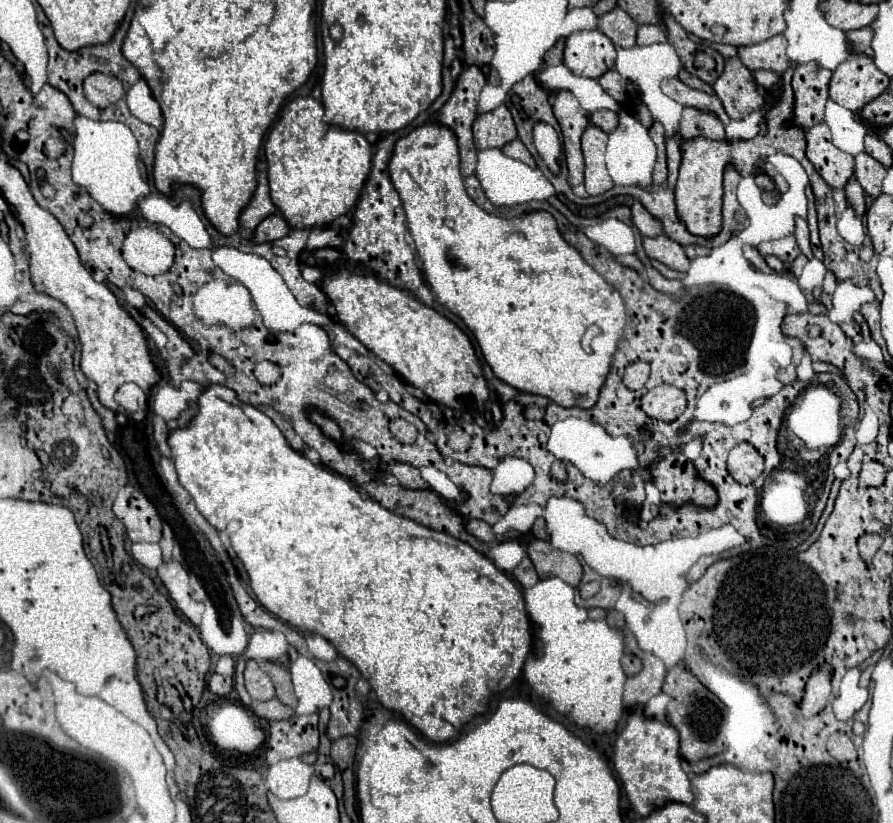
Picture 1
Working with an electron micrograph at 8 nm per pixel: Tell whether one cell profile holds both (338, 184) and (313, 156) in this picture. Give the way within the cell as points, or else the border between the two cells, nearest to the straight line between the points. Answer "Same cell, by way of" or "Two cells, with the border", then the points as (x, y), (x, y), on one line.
Same cell, by way of (329, 172)

